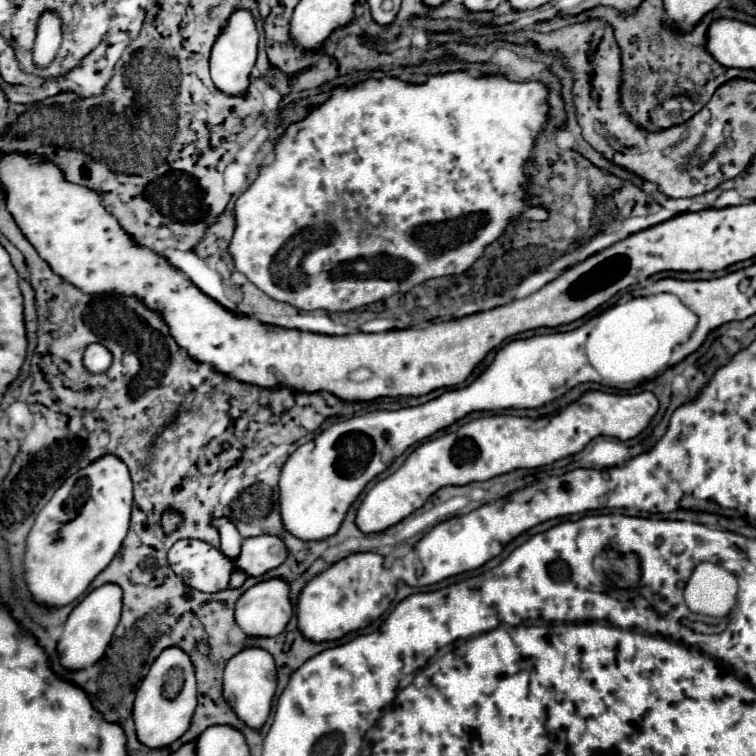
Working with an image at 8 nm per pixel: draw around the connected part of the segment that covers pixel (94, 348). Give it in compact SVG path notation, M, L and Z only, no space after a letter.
M91 344L85 350L83 364L85 364L85 368L89 372L101 374L101 372L105 372L111 366L111 352L103 344Z

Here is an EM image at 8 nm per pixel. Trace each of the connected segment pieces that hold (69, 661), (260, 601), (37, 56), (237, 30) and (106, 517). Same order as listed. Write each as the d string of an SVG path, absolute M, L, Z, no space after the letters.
M103 584L95 590L91 590L69 614L65 626L63 626L63 634L61 640L57 644L59 656L61 656L61 664L65 668L71 670L79 670L79 668L87 668L91 664L95 664L99 660L99 656L103 654L103 650L107 648L115 626L119 624L121 618L121 598L123 598L123 590L117 584Z
M271 578L271 580L257 582L235 604L237 626L247 636L277 636L277 634L281 634L293 614L293 604L291 604L289 592L291 592L291 588L283 578Z
M45 10L37 20L37 38L33 48L33 60L37 66L45 68L55 58L63 36L63 22L57 10Z
M235 10L223 24L211 48L211 78L221 92L231 96L245 92L245 88L249 86L249 74L257 58L257 42L259 42L259 32L253 14L249 10Z
M105 454L87 468L71 474L37 514L27 536L25 580L37 604L65 606L79 598L91 580L117 554L129 530L129 506L133 504L133 482L127 464Z

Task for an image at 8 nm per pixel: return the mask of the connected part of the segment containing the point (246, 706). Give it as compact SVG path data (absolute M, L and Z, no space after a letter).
M245 648L229 658L223 676L223 696L233 712L251 728L261 728L271 712L271 702L277 688L277 670L273 656L263 648Z

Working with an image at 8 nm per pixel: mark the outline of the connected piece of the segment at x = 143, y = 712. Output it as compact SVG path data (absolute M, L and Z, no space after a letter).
M165 648L159 658L153 662L149 674L141 682L133 706L133 720L137 728L137 738L149 748L165 748L175 742L191 722L191 716L197 706L195 690L195 666L181 648Z

